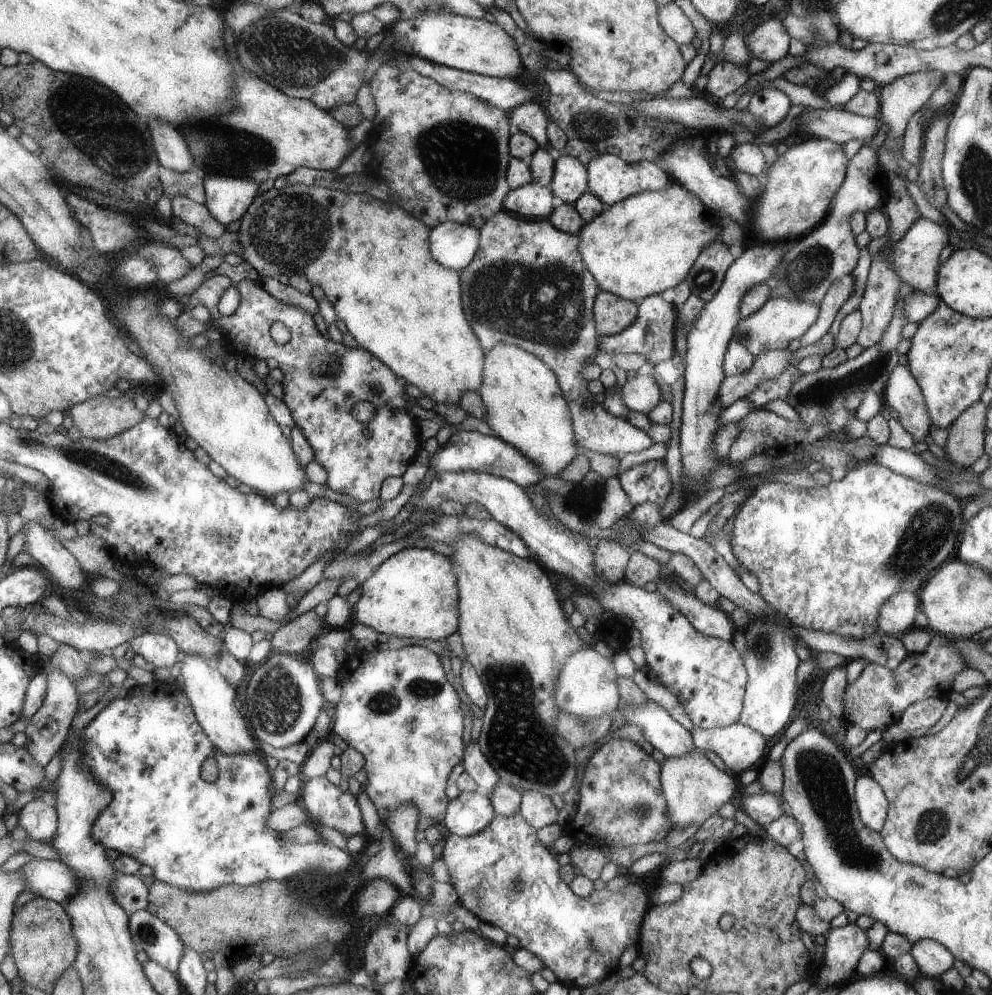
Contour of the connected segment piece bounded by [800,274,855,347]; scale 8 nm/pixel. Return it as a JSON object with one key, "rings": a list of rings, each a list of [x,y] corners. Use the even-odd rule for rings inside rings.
{"rings":[[[846,274],[830,284],[830,288],[820,304],[821,311],[817,323],[800,338],[803,347],[815,344],[829,332],[838,311],[854,293],[855,278],[851,274]]]}

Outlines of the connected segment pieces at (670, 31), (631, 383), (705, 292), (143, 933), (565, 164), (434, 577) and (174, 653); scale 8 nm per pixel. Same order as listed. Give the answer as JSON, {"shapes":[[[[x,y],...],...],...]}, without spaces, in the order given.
{"shapes":[[[[674,1],[660,6],[660,22],[668,36],[677,44],[690,44],[694,36],[697,36],[692,22]]],[[[646,362],[638,368],[634,378],[627,381],[620,389],[620,396],[630,411],[648,415],[663,401],[663,394],[658,385],[655,365]]],[[[720,240],[710,244],[710,247],[698,256],[692,271],[686,276],[685,282],[690,288],[691,295],[698,296],[704,303],[717,296],[730,264],[734,264],[734,258],[726,246],[728,244]]],[[[143,909],[129,916],[129,930],[137,948],[146,952],[149,961],[164,965],[176,973],[184,945],[168,924]]],[[[562,155],[554,164],[554,175],[549,189],[558,203],[576,205],[586,192],[586,166],[569,155]]],[[[404,548],[374,568],[372,576],[360,584],[360,600],[354,604],[352,621],[370,626],[378,633],[418,640],[445,640],[460,627],[460,590],[450,557],[432,549]]],[[[145,632],[132,638],[130,648],[136,655],[142,656],[146,663],[154,664],[155,668],[170,668],[180,662],[180,646],[172,636],[162,634],[162,632]]]]}

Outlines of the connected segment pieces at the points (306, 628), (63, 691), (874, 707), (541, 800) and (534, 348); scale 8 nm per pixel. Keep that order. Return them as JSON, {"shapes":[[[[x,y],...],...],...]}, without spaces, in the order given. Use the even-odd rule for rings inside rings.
{"shapes":[[[[314,609],[294,618],[285,626],[280,626],[272,636],[271,651],[297,656],[311,648],[314,638],[322,630],[322,624],[324,624],[323,618],[320,618]]],[[[56,665],[50,668],[50,674],[46,676],[48,684],[46,684],[44,703],[40,706],[38,712],[30,718],[30,724],[24,731],[26,733],[25,748],[32,754],[40,768],[45,768],[61,750],[66,741],[66,734],[68,734],[68,730],[71,728],[72,721],[79,708],[79,696],[76,694],[75,684],[72,684]]],[[[934,634],[926,652],[909,654],[896,670],[868,664],[856,681],[850,682],[850,686],[846,688],[843,721],[858,725],[868,733],[874,730],[884,732],[886,728],[897,724],[915,703],[928,698],[947,700],[948,694],[953,691],[953,677],[964,668],[967,668],[966,660],[954,650],[950,639]]],[[[522,791],[522,799],[519,814],[532,825],[534,829],[540,830],[544,826],[549,826],[552,822],[557,822],[559,811],[552,804],[552,800],[547,795],[537,791]]],[[[505,210],[490,219],[480,232],[480,251],[474,256],[473,263],[460,272],[460,276],[465,314],[485,352],[502,342],[512,344],[540,357],[553,370],[569,404],[578,446],[618,458],[653,447],[655,443],[647,432],[632,426],[625,418],[614,417],[602,404],[596,402],[596,394],[588,390],[588,380],[581,375],[586,365],[601,353],[602,346],[593,310],[600,294],[600,286],[582,261],[581,240],[578,236],[561,232],[547,219],[525,219]]]]}

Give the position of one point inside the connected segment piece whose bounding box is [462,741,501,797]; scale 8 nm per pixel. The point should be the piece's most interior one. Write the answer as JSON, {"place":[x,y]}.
{"place":[477,766]}

